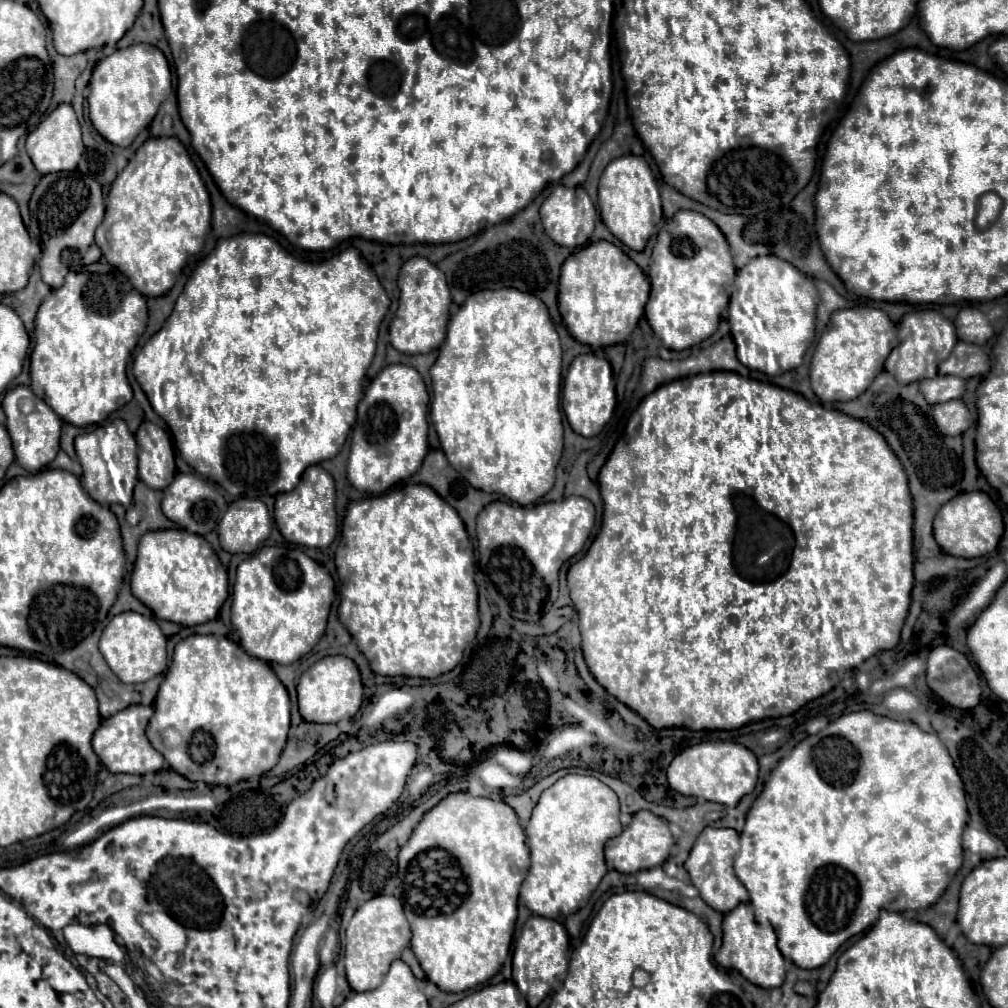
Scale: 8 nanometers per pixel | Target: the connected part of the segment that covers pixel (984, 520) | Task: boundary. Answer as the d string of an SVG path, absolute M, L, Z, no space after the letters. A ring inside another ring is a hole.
M961 492L943 504L933 520L933 536L943 552L961 558L977 558L997 548L1003 534L1003 518L997 504L985 492Z

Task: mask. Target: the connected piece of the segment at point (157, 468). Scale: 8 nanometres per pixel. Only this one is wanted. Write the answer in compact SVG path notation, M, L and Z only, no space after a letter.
M143 422L135 434L139 478L155 490L163 490L176 474L174 448L169 433L153 422Z

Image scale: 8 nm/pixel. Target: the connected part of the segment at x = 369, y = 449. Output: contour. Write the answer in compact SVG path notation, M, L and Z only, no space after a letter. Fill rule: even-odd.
M389 364L373 378L369 388L365 390L363 400L357 406L357 422L353 426L353 436L351 436L351 454L349 454L349 464L347 464L347 478L357 490L369 492L369 494L383 494L393 484L413 476L419 470L423 458L429 451L428 408L429 394L427 394L425 382L413 366Z

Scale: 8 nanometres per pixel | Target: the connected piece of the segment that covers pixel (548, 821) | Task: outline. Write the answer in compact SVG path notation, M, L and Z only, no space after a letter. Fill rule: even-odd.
M567 774L541 794L525 832L529 836L531 868L529 868L525 882L521 884L520 903L527 906L533 914L563 922L565 916L569 916L571 912L585 906L591 892L599 886L601 878L607 874L603 846L609 838L621 834L617 794L607 784L597 780L595 776Z

